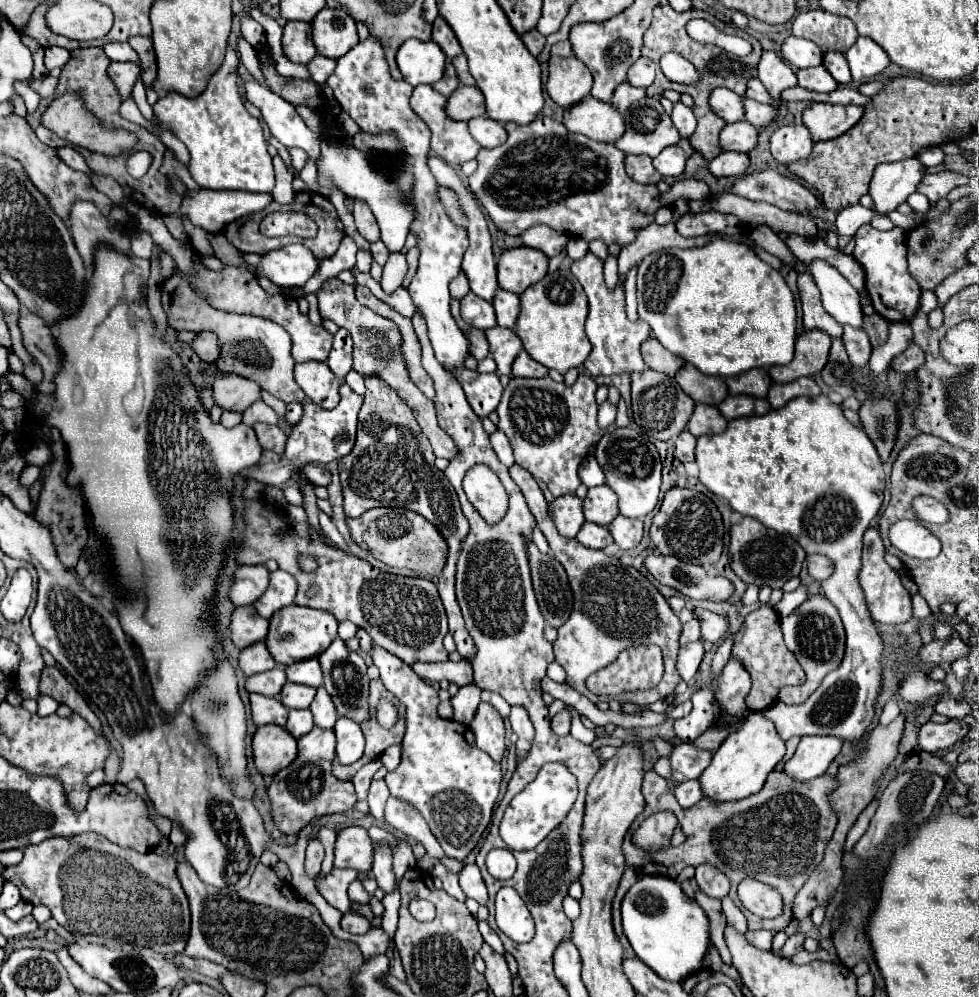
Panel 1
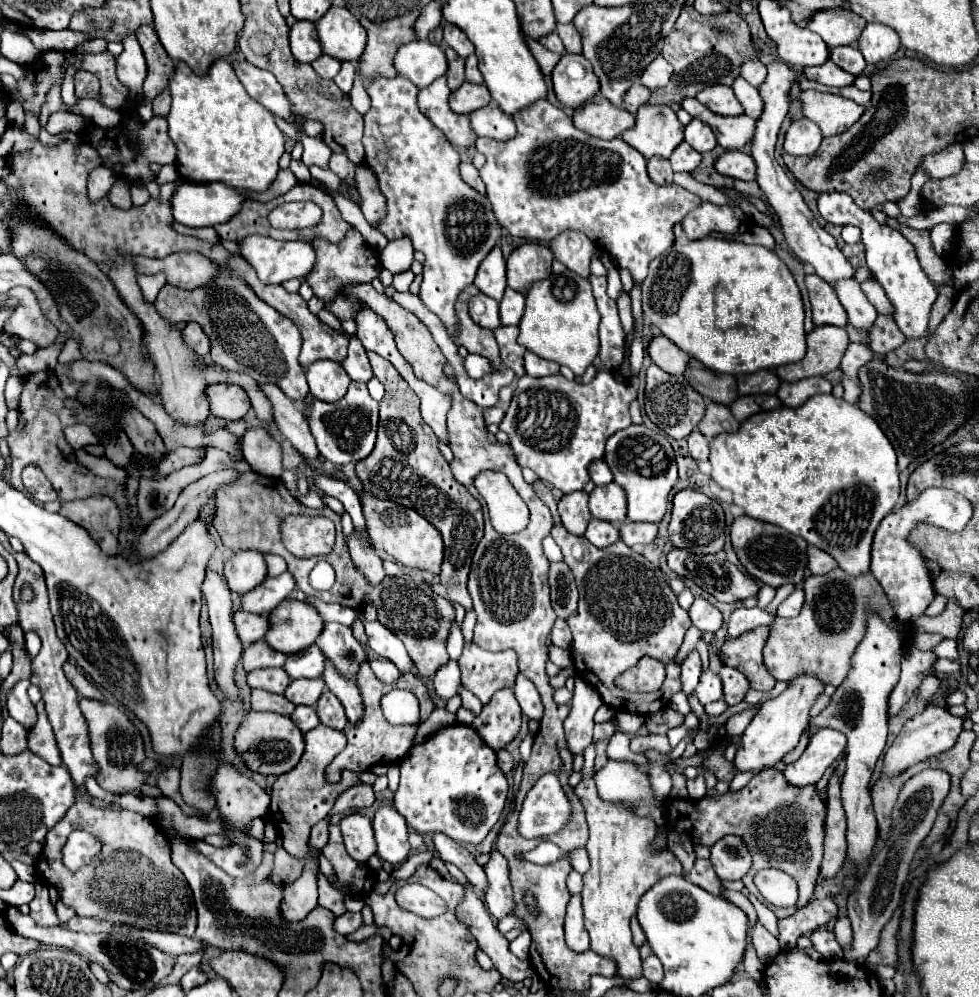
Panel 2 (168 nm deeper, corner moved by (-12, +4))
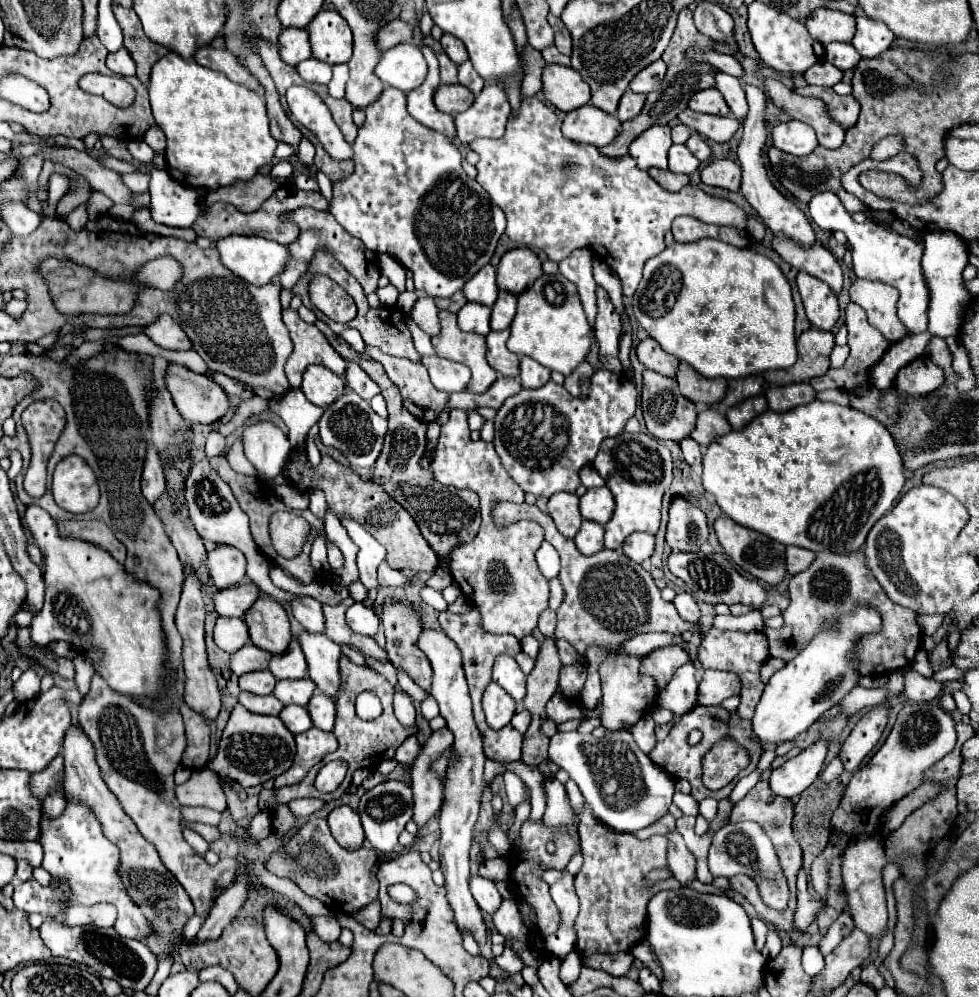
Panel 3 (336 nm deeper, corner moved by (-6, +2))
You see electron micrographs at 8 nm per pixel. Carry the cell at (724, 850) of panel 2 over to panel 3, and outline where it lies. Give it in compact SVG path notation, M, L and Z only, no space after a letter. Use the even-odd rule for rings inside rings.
M744 821L744 823L728 823L724 825L714 837L712 845L708 851L708 867L714 877L734 877L734 875L750 875L758 883L760 889L766 889L766 905L772 909L782 911L788 907L788 881L786 875L780 867L776 849L766 835L766 831L754 823L754 821Z

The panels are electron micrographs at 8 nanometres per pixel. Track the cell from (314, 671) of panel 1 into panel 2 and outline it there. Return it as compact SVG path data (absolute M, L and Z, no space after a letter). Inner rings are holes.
M310 645L308 649L296 653L296 655L288 655L284 671L292 677L292 679L316 679L322 677L324 673L324 655L320 653L320 649L316 645Z

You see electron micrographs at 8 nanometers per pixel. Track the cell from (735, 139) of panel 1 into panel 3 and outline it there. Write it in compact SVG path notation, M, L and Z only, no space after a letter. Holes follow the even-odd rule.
M690 109L682 111L678 115L678 121L684 123L686 127L690 127L692 131L698 131L706 139L716 141L716 143L730 141L734 137L736 129L738 129L738 119L734 119L732 115L728 115L728 117L716 117L716 115L694 113Z

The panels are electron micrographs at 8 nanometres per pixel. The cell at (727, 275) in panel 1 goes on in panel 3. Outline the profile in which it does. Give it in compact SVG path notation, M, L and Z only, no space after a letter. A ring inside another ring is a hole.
M700 239L694 243L674 243L672 247L666 247L660 255L656 255L654 259L650 259L644 265L644 277L638 285L638 291L632 297L632 307L634 307L634 317L640 323L640 327L654 339L658 341L658 345L678 357L680 361L688 363L690 367L694 367L700 375L706 375L708 379L716 379L716 377L724 377L724 379L736 379L736 377L746 377L746 375L756 375L756 373L764 373L768 369L786 369L792 367L796 363L796 335L794 335L794 301L792 301L792 293L790 293L790 285L786 281L786 277L782 275L782 271L778 269L778 265L756 253L754 249L738 249L732 247L728 243L722 241L714 241L714 239Z

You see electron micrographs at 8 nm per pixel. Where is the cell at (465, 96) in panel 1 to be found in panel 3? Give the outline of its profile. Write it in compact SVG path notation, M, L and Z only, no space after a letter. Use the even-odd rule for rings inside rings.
M440 85L434 91L434 103L442 113L456 115L474 103L474 95L464 85Z

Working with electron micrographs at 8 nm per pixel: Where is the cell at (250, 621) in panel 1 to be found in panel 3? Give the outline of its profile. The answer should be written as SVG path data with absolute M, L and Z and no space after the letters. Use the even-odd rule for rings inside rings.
M218 617L214 625L214 643L226 651L226 653L236 653L240 647L244 647L250 641L246 625L242 619L228 619L228 617Z

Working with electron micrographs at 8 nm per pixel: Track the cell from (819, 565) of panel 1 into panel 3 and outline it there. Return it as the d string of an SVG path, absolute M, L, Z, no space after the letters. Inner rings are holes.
M786 547L786 571L790 575L796 575L798 571L804 571L814 561L814 553L804 547Z

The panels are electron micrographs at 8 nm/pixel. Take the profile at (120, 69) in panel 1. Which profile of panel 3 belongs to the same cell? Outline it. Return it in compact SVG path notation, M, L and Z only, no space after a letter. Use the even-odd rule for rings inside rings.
M126 47L118 49L116 53L110 53L106 57L106 65L108 65L110 71L114 71L116 75L122 75L122 77L136 73L136 63L132 61L130 53L126 51Z

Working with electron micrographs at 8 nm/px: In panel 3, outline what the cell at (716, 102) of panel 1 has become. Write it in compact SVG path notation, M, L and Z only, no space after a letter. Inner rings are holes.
M714 87L698 91L694 97L690 97L688 109L696 111L696 113L708 113L708 115L730 115L726 101Z

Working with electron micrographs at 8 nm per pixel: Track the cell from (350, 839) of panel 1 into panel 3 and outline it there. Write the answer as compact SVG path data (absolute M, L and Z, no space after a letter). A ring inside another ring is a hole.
M348 805L334 807L328 815L328 825L330 825L334 839L342 847L346 847L350 851L362 847L364 831L362 831L362 825L360 825L360 815L352 807L348 807Z

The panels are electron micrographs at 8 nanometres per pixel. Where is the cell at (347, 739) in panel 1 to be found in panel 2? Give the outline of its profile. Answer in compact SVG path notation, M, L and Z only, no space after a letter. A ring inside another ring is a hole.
M326 661L324 683L340 699L340 703L344 705L348 721L352 725L356 725L362 719L362 715L364 715L364 705L362 705L360 689L356 685L352 685L352 681L344 681L344 677L340 677L340 673L336 673L336 669L332 669L330 661Z

